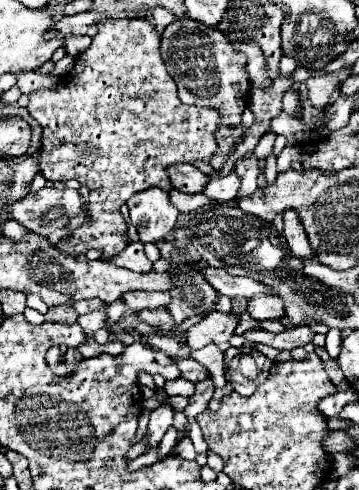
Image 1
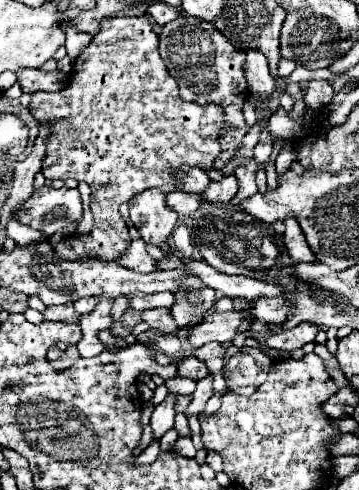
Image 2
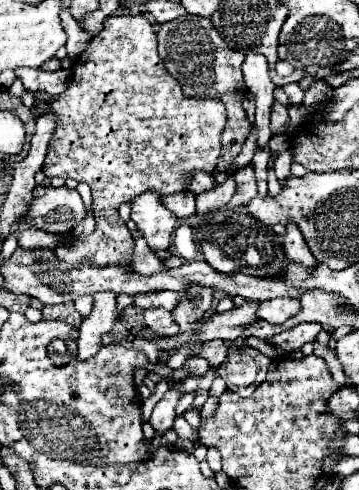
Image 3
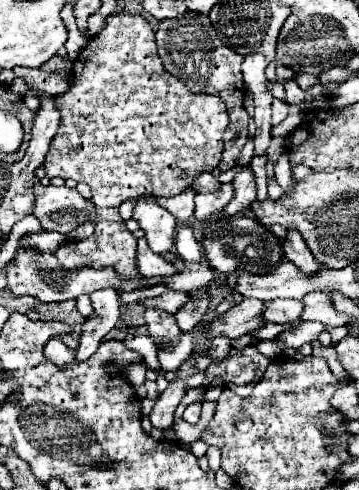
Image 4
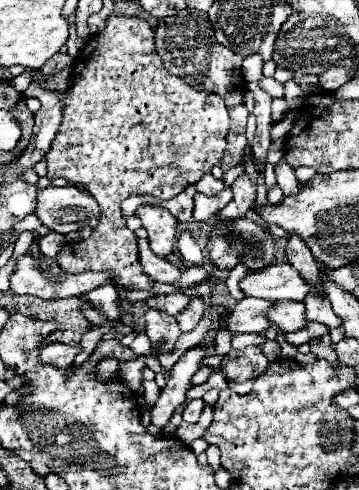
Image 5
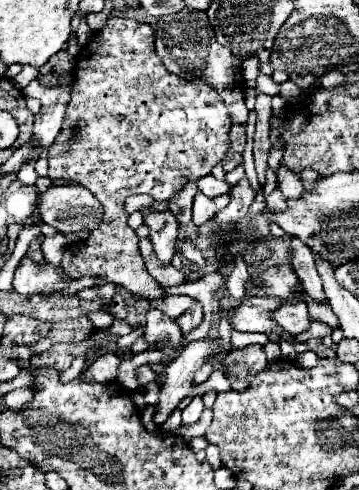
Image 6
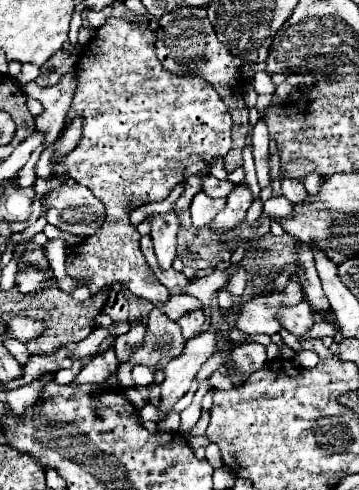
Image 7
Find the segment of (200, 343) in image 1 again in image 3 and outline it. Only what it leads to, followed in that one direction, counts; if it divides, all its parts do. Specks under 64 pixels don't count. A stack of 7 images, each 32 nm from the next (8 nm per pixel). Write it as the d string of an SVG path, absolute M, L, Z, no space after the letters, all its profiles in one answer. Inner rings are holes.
M246 300L242 306L236 306L224 314L214 314L202 324L198 324L194 342L208 342L208 340L226 340L234 342L238 336L246 332L246 328L254 326L258 318L258 306L260 302L256 300Z

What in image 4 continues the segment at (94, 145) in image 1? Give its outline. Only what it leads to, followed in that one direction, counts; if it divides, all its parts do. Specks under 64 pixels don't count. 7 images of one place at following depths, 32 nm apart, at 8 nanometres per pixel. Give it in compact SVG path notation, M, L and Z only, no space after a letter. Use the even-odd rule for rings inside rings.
M108 16L104 30L90 38L88 46L80 52L72 66L70 88L56 97L60 110L59 128L46 154L46 176L72 178L76 182L86 182L92 190L92 200L98 208L96 230L86 240L66 242L56 252L58 262L64 270L82 268L114 268L122 280L146 282L136 266L136 238L126 228L118 208L124 200L134 196L152 194L156 196L156 182L178 182L178 194L192 186L202 172L212 172L224 150L222 134L228 128L228 110L220 96L194 94L188 86L166 72L162 60L156 52L154 30L142 16Z

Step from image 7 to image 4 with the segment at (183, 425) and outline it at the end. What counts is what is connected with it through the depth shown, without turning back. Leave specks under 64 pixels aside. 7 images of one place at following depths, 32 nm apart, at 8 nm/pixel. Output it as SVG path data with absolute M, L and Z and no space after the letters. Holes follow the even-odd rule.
M192 402L183 413L183 419L190 424L196 424L200 418L200 410L202 410L202 402Z

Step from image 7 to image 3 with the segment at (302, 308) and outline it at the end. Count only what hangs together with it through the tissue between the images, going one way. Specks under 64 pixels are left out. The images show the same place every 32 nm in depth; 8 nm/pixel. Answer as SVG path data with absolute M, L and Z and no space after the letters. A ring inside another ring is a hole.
M276 298L260 302L260 318L272 324L284 324L300 312L300 302L292 298Z

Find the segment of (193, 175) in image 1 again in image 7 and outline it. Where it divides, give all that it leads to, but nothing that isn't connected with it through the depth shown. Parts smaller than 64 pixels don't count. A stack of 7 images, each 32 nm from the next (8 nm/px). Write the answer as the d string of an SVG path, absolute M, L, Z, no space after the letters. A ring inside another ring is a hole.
M208 174L208 176L202 180L202 186L204 186L204 192L206 192L210 198L226 198L226 196L236 188L234 182L230 182L230 180L218 180L218 178L214 178L212 174Z

